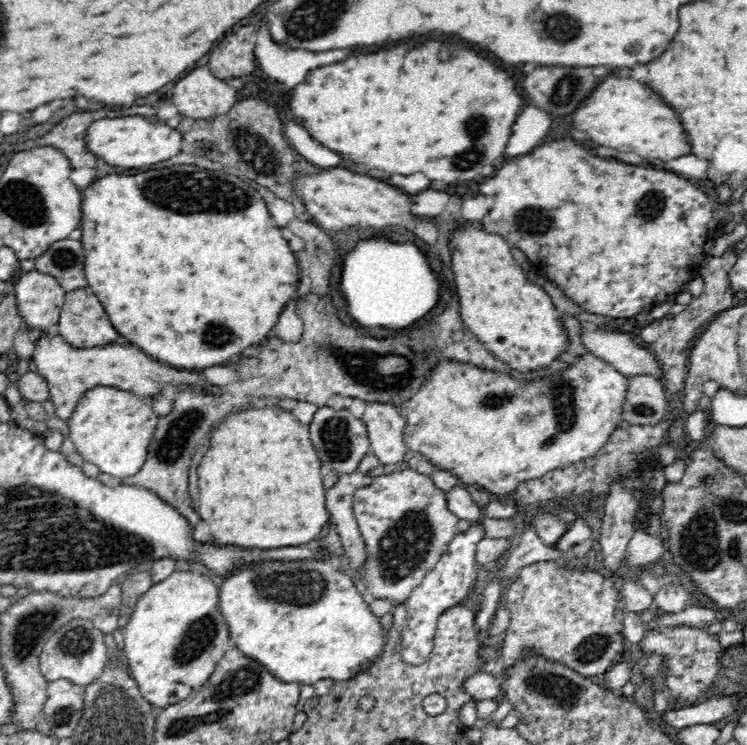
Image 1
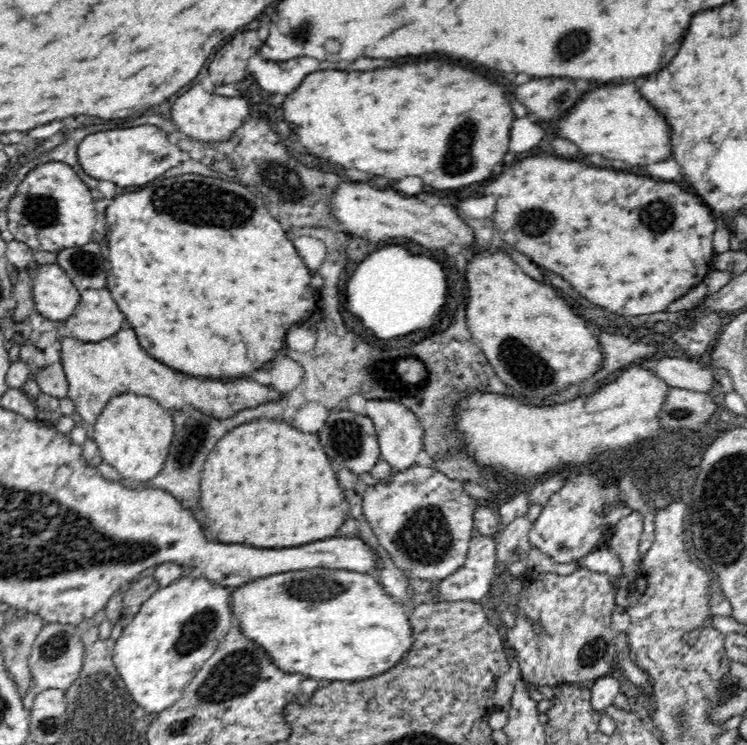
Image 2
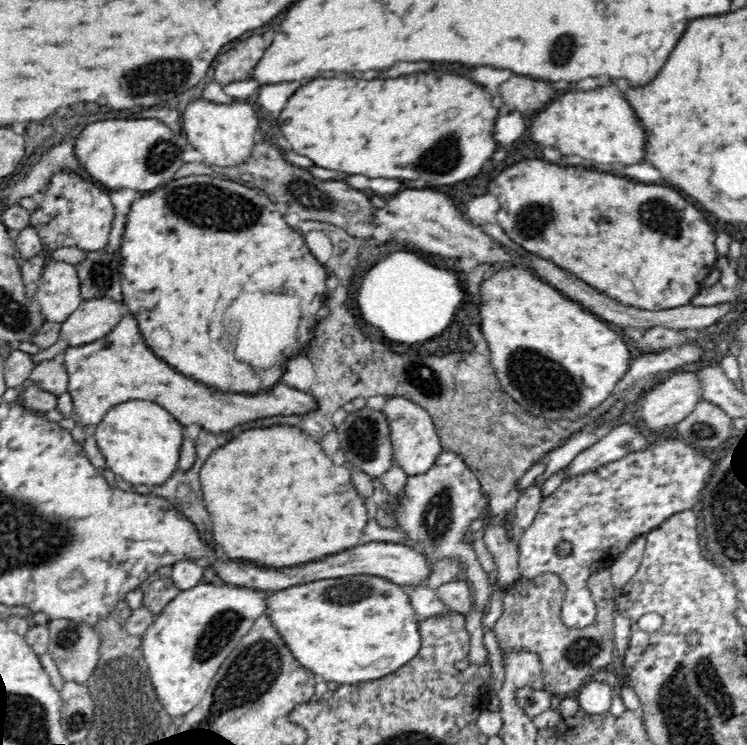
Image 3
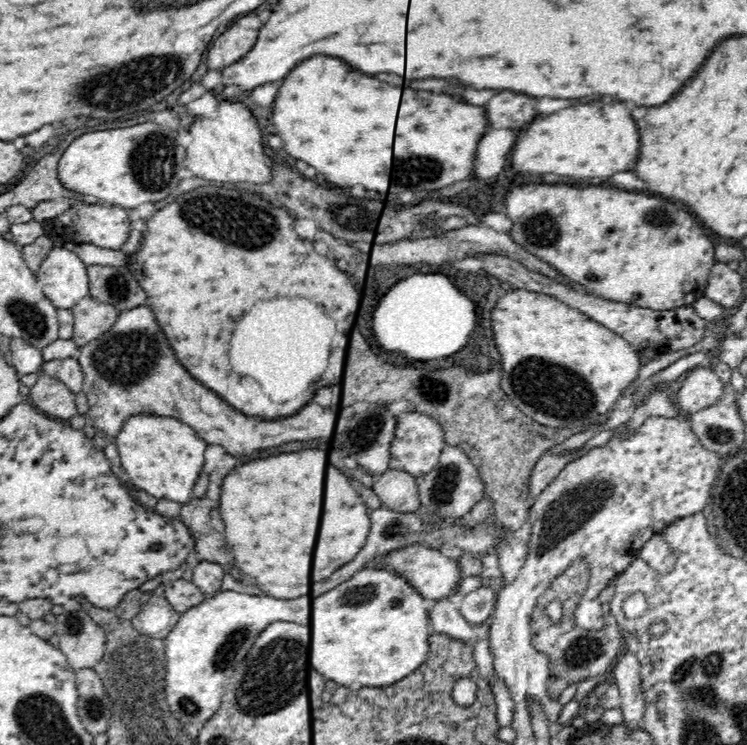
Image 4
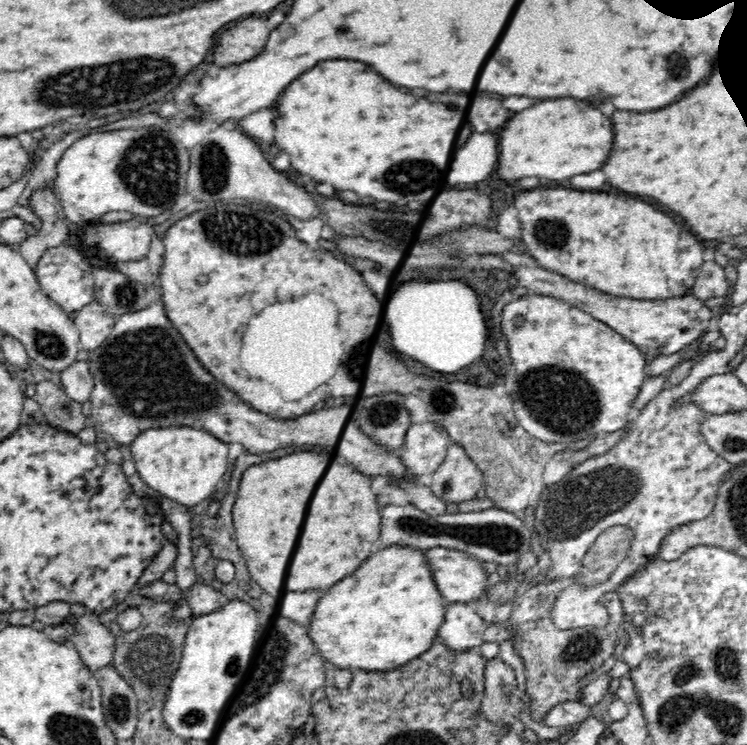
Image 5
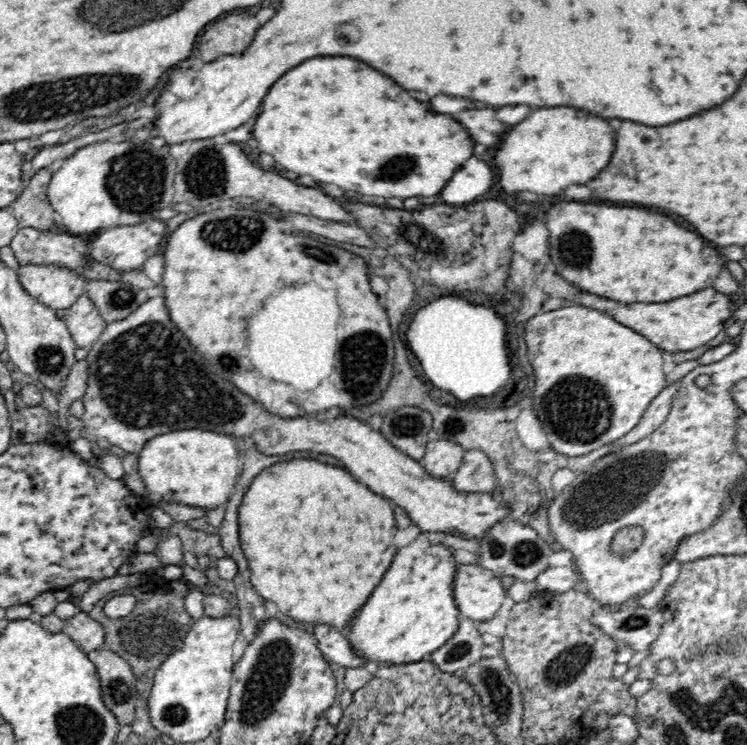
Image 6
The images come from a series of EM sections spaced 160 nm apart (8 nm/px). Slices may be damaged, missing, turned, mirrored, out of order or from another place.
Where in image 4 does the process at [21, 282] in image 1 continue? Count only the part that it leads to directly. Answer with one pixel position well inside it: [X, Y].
[63, 278]

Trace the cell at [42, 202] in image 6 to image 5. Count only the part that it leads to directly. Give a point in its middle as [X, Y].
[45, 204]

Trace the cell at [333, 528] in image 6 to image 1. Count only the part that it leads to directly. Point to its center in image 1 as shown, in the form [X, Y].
[261, 486]

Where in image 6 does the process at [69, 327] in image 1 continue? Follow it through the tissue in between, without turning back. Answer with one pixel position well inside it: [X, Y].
[83, 321]

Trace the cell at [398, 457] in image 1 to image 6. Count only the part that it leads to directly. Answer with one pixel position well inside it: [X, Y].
[441, 458]

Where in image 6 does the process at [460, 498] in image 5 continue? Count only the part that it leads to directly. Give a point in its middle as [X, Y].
[475, 475]

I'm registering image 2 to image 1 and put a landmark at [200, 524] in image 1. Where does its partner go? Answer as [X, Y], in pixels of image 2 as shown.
[197, 522]

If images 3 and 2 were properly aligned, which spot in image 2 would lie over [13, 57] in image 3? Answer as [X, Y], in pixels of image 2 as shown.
[1, 80]

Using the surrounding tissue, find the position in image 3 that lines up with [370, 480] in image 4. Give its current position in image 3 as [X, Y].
[381, 478]

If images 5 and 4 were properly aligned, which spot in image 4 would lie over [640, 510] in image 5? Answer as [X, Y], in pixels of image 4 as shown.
[645, 508]

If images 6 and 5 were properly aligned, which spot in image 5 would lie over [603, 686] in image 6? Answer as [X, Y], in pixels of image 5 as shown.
[608, 680]

